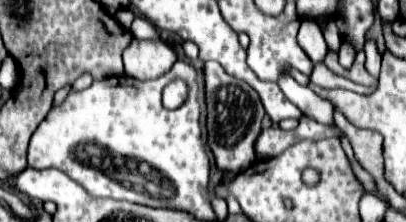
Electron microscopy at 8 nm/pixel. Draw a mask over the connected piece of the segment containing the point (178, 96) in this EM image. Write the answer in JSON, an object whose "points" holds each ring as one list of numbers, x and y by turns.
{"points":[[177,79,171,81,165,89,163,89,163,105,167,109,177,109,181,107,181,103,187,99,187,87,183,85,183,91,177,91]]}

